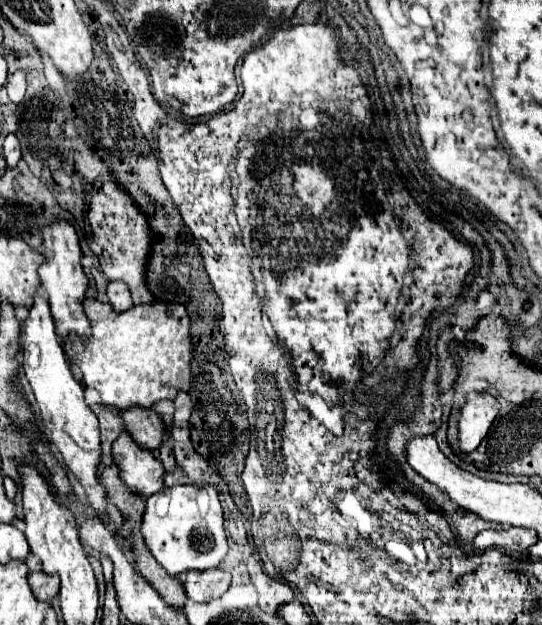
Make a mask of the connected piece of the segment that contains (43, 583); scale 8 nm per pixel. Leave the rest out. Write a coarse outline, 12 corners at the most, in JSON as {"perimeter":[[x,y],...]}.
{"perimeter":[[44,572],[28,576],[34,598],[52,602],[58,594],[58,576]]}

